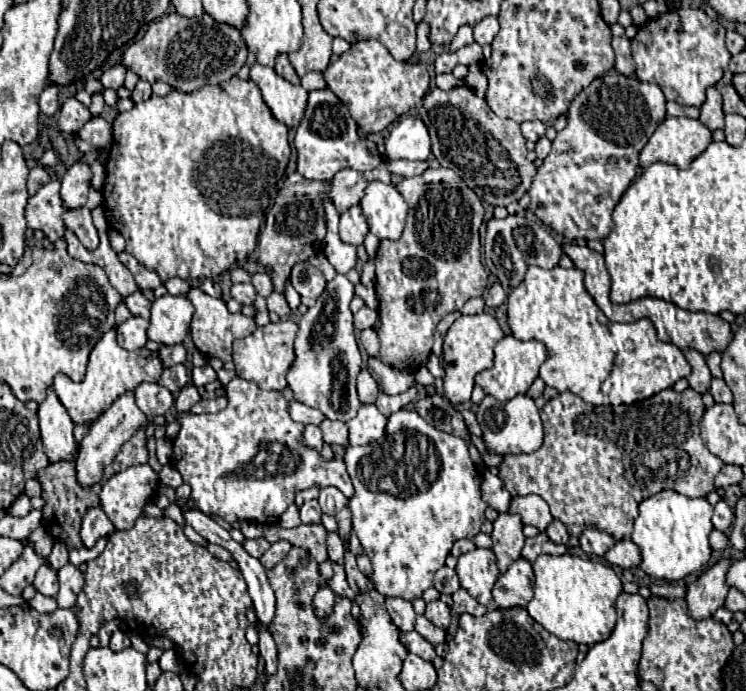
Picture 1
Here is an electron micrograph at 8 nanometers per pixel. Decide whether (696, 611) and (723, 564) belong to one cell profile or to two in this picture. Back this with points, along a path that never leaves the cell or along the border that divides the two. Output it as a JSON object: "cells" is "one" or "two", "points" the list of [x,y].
{"cells":"one","points":[[713,588]]}

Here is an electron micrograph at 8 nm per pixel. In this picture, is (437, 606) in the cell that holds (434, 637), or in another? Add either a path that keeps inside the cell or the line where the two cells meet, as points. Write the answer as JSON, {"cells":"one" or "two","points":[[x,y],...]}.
{"cells":"two","points":[[424,615],[428,620],[430,620],[430,622],[432,622],[432,624],[435,624],[436,626],[438,626],[438,628],[445,628],[446,630]]}

